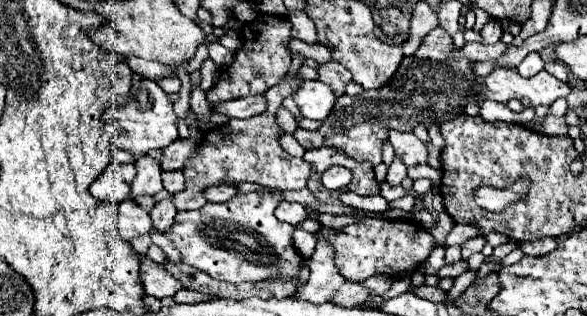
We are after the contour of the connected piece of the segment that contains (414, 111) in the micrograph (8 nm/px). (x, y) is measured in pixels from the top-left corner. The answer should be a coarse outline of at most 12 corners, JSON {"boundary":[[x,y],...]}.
{"boundary":[[437,27],[385,87],[341,95],[305,149],[377,167],[391,129],[453,121],[467,103],[551,105],[571,91],[471,59]]}

